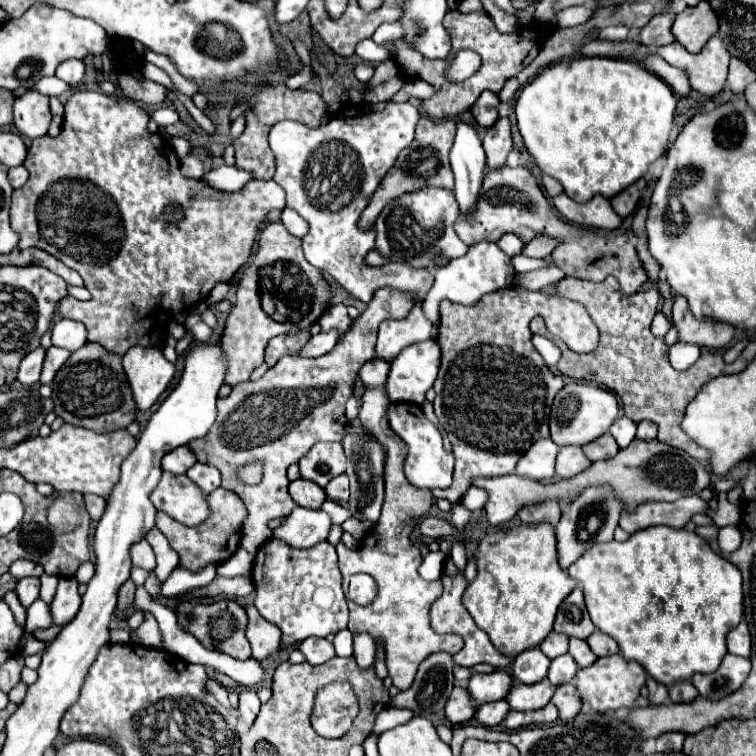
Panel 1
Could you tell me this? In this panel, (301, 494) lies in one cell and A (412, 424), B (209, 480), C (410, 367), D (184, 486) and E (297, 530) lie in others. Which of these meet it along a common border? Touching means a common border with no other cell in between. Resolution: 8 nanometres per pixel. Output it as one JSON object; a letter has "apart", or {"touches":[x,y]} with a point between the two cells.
{"A":"apart","B":"apart","C":"apart","D":"apart","E":{"touches":[308,508]}}

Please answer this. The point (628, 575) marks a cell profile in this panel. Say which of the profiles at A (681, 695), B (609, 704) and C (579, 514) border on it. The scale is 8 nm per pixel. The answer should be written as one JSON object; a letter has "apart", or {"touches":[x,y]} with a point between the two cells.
{"A":{"touches":[678,681]},"B":{"touches":[635,661]},"C":{"touches":[587,550]}}

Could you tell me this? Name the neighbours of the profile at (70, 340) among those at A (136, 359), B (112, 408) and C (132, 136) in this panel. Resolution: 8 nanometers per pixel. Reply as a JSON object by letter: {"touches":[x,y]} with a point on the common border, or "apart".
{"A":"apart","B":{"touches":[80,347]},"C":{"touches":[80,322]}}

